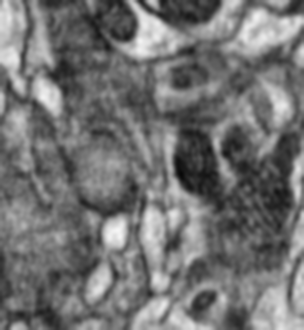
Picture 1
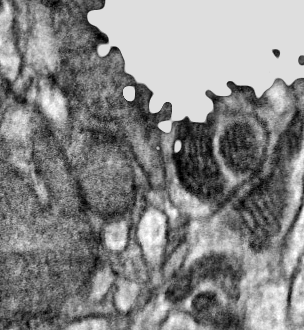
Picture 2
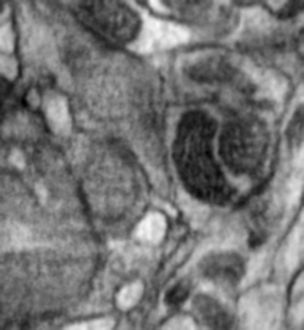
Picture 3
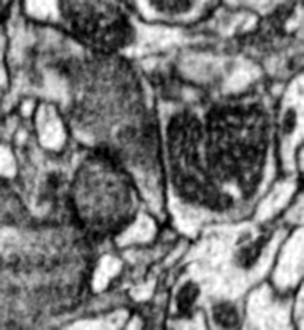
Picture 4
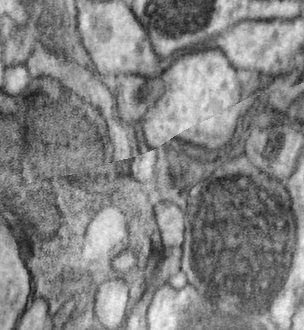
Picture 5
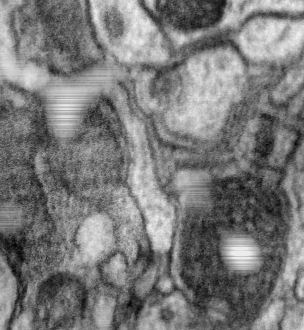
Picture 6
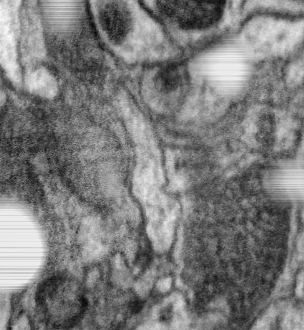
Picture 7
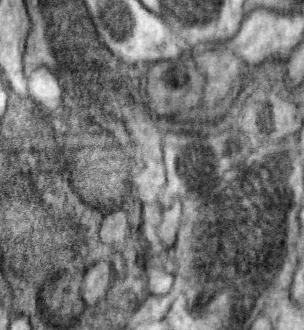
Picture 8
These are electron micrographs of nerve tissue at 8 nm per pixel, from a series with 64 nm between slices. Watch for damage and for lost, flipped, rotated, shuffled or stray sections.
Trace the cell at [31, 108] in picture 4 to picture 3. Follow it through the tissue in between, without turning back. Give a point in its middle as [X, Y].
[33, 100]

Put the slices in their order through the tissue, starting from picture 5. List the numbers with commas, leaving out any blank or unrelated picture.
5, 6, 7, 8, 1, 2, 3, 4

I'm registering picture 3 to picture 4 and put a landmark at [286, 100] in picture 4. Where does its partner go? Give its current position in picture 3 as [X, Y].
[297, 96]

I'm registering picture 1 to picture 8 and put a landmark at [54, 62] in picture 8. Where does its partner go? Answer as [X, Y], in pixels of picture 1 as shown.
[54, 62]

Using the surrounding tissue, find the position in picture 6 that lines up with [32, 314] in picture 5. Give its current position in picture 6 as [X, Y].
[20, 319]

